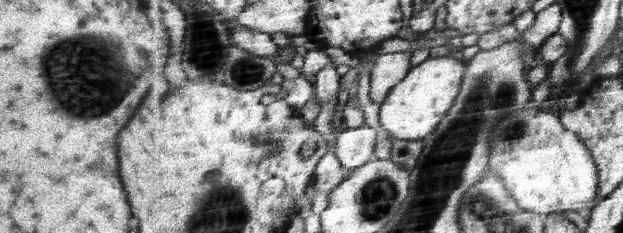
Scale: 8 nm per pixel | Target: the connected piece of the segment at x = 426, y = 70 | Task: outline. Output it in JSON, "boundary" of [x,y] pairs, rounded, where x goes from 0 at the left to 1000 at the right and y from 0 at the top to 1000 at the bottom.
{"boundary":[[[724,240],[689,249],[663,288],[653,335],[637,361],[621,429],[612,446],[613,549],[621,554],[629,588],[644,601],[676,601],[692,584],[732,451],[732,429],[745,378],[750,309],[751,270]]]}

